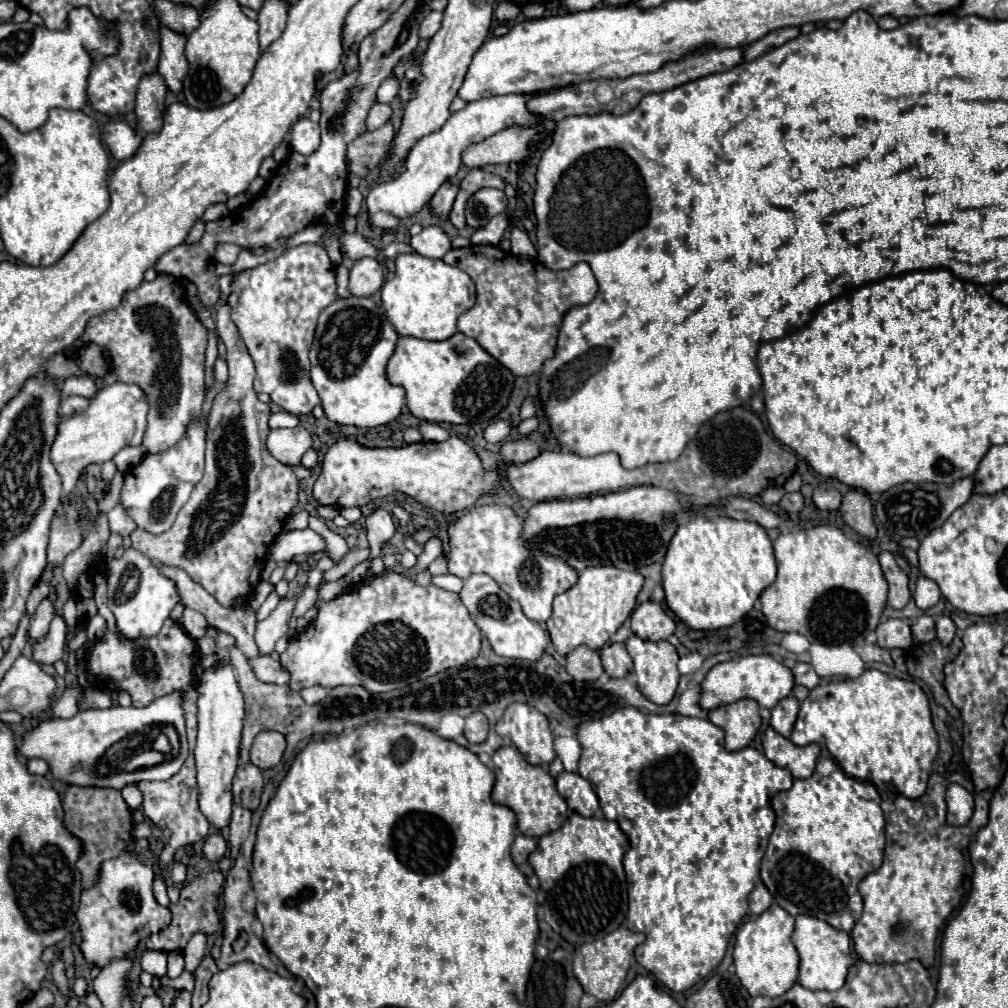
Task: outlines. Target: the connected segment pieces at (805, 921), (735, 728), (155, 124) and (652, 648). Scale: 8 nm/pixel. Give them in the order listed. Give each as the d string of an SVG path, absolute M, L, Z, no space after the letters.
M798 915L796 929L792 933L792 943L800 955L800 985L806 989L826 989L834 991L840 989L846 981L848 967L852 963L852 939L848 933L830 927L828 923L812 917L812 915Z
M740 699L730 705L720 705L708 713L708 719L724 729L724 747L728 751L744 749L754 739L761 725L758 703L752 699Z
M158 71L142 77L136 93L138 131L142 135L154 133L156 129L160 129L160 117L164 113L166 93L168 93L168 87Z
M632 635L626 641L626 649L634 661L638 687L644 697L656 705L668 705L680 681L676 647L668 641L642 641Z

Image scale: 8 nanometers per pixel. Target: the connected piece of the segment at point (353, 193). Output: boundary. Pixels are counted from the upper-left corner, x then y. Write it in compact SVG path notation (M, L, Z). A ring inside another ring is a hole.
M350 189L346 195L346 217L358 217L362 211L364 197L358 193L358 189Z

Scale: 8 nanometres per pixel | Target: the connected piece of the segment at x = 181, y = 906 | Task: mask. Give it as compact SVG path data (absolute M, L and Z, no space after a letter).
M212 871L212 873L206 873L204 877L198 877L194 879L190 885L182 887L180 891L180 901L174 903L174 905L168 905L168 909L172 911L172 923L160 931L158 935L150 935L146 939L146 949L154 949L154 951L172 951L172 949L184 949L188 939L196 933L196 931L202 931L202 933L212 933L220 927L218 923L218 913L216 913L216 907L218 907L218 895L222 891L222 883L224 883L224 875L220 871Z

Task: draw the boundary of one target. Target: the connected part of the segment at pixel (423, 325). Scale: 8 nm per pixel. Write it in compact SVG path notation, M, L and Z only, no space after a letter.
M398 253L394 257L394 279L386 281L382 287L382 307L386 305L386 315L392 321L398 335L410 335L426 341L444 341L456 333L456 319L460 313L468 311L476 301L474 281L458 267L446 265L440 259L428 259L418 253Z

